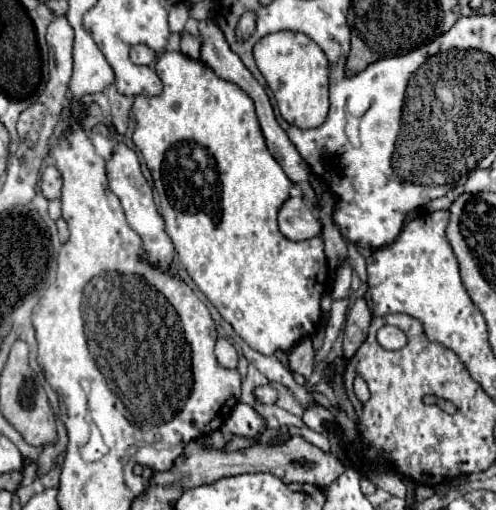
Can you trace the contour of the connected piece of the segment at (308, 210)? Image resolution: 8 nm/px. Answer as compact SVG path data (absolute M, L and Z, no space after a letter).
M293 195L279 211L279 229L291 241L303 241L321 233L321 221L315 207L301 195Z

